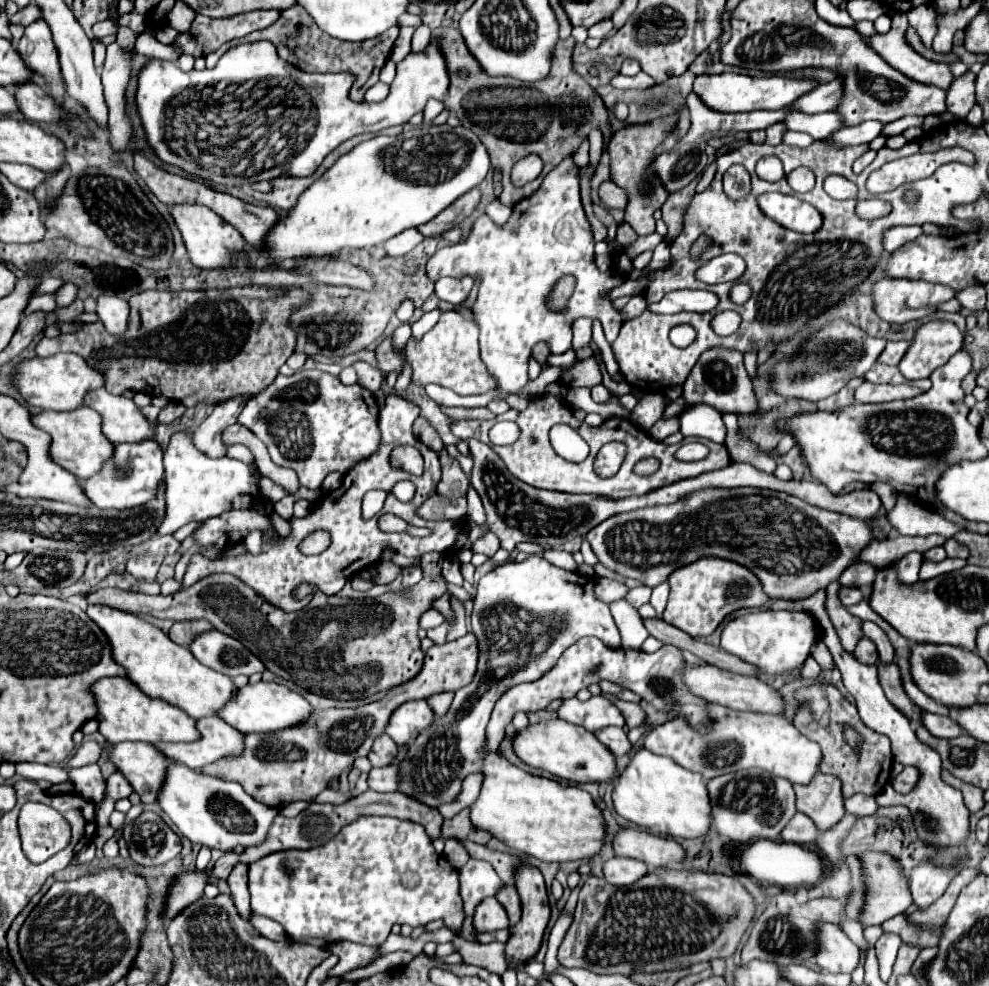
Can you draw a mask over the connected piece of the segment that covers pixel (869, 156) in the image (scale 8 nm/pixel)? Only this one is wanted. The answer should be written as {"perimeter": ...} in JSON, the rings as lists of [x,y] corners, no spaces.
{"perimeter":[[[866,151],[862,157],[858,157],[856,161],[854,161],[854,165],[852,165],[852,171],[858,175],[858,173],[862,173],[872,161],[874,161],[874,157],[876,157],[876,151]]]}

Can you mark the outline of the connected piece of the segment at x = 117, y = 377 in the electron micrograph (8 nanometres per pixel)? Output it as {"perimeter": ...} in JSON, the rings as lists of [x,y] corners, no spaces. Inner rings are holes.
{"perimeter":[[[254,285],[204,293],[144,291],[128,301],[130,327],[124,335],[114,337],[106,333],[104,325],[98,321],[84,325],[78,333],[58,335],[54,339],[42,337],[36,345],[36,355],[50,357],[64,351],[84,357],[94,369],[106,373],[106,389],[114,395],[120,395],[124,389],[132,389],[148,395],[166,395],[178,403],[184,403],[186,407],[192,407],[198,401],[218,403],[240,393],[260,393],[276,379],[278,369],[286,363],[296,345],[296,333],[288,329],[290,311],[304,299],[304,293],[296,289],[292,289],[292,293],[280,293]]]}

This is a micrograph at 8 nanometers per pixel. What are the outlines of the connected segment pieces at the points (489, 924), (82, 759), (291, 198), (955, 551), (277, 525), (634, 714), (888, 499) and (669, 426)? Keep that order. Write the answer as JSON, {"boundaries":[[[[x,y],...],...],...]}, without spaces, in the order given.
{"boundaries":[[[[488,897],[476,907],[474,927],[476,927],[476,931],[498,931],[498,929],[506,929],[508,927],[506,911],[498,903],[496,897]]],[[[84,741],[84,743],[78,747],[76,755],[74,755],[68,763],[64,763],[64,767],[68,769],[68,767],[82,767],[82,765],[98,763],[100,753],[102,753],[102,747],[100,747],[96,741]]],[[[278,177],[272,181],[274,189],[270,193],[254,191],[252,197],[258,201],[264,201],[266,205],[274,209],[290,211],[298,203],[298,197],[306,191],[310,183],[312,183],[312,177]]],[[[946,539],[944,549],[948,553],[948,557],[960,557],[960,559],[968,559],[968,547],[958,543],[956,539]]],[[[271,512],[270,518],[272,519],[272,523],[274,525],[274,528],[278,532],[279,535],[285,537],[288,536],[291,532],[291,526],[290,523],[281,518],[277,513]]],[[[602,693],[606,699],[610,699],[620,711],[622,711],[622,715],[624,715],[624,719],[626,719],[626,725],[632,729],[632,727],[638,727],[644,719],[646,719],[646,715],[644,715],[644,711],[640,709],[640,705],[636,705],[636,703],[624,703],[624,701],[620,701],[618,697],[614,697],[614,695],[608,695],[608,693]]],[[[872,483],[870,489],[874,489],[874,493],[878,493],[878,497],[880,497],[880,501],[882,501],[882,505],[884,505],[886,511],[894,509],[898,495],[896,495],[896,491],[888,483]]],[[[672,417],[668,421],[658,421],[652,429],[650,429],[650,435],[656,439],[656,441],[662,441],[666,439],[668,435],[680,431],[680,419],[678,417]]]]}

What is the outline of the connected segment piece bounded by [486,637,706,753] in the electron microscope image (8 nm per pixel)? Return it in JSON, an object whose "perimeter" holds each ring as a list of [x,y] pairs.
{"perimeter":[[[584,637],[576,641],[572,647],[568,647],[564,655],[558,659],[558,663],[544,677],[532,683],[514,685],[498,699],[490,723],[486,727],[486,753],[498,751],[502,739],[506,737],[506,727],[512,723],[516,713],[532,713],[536,709],[544,709],[552,699],[570,699],[580,689],[598,683],[600,679],[608,679],[626,689],[632,689],[636,695],[640,695],[656,709],[672,711],[678,717],[686,717],[686,721],[690,721],[690,725],[698,729],[698,725],[706,725],[706,701],[702,701],[702,697],[694,697],[690,689],[682,685],[682,673],[678,673],[682,665],[686,665],[686,659],[682,651],[678,651],[678,647],[674,645],[664,645],[654,653],[644,653],[632,649],[610,649],[596,637]]]}

